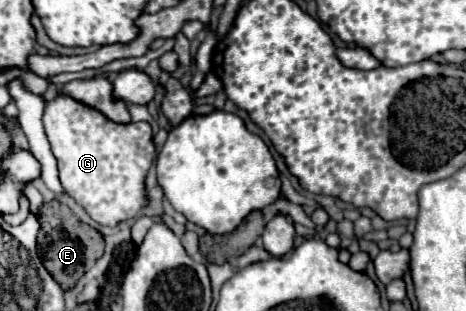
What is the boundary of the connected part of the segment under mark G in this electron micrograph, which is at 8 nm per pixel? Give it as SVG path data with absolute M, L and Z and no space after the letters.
M56 96L44 106L44 130L58 160L60 182L92 220L102 226L118 226L134 218L146 200L146 174L156 156L148 122L110 122L102 112L70 96Z

